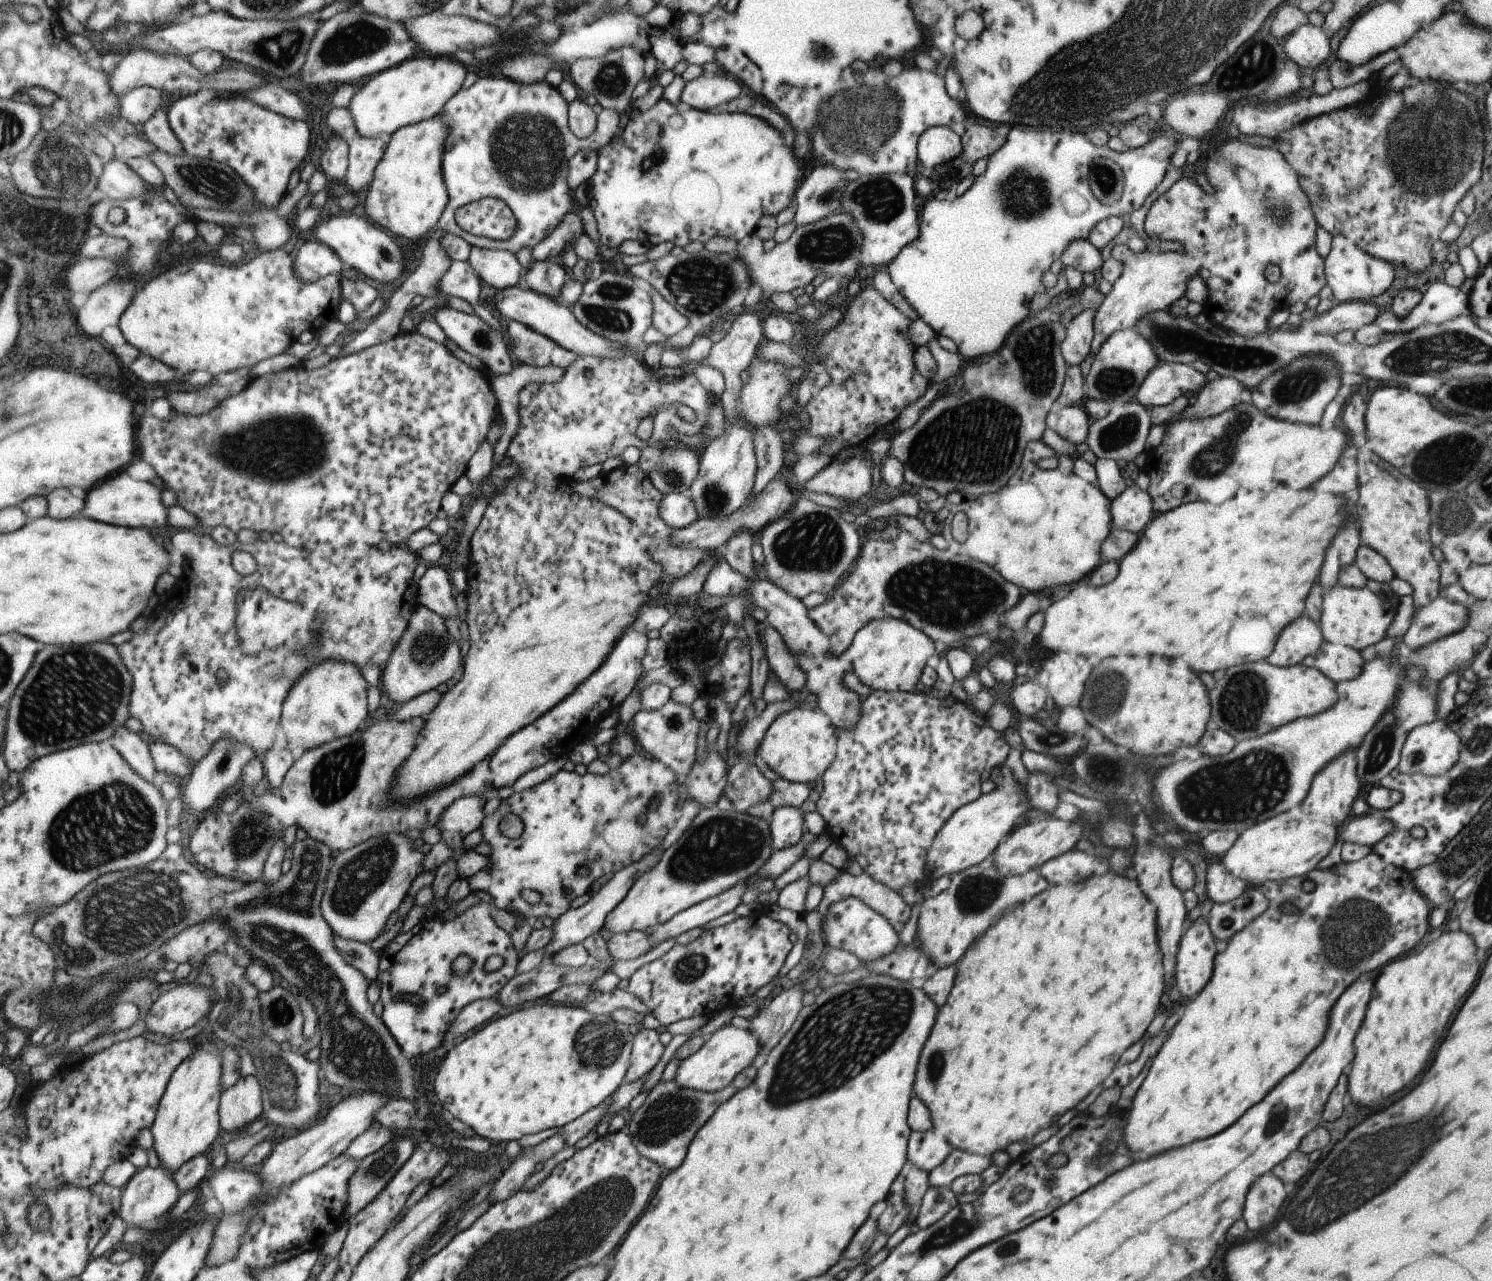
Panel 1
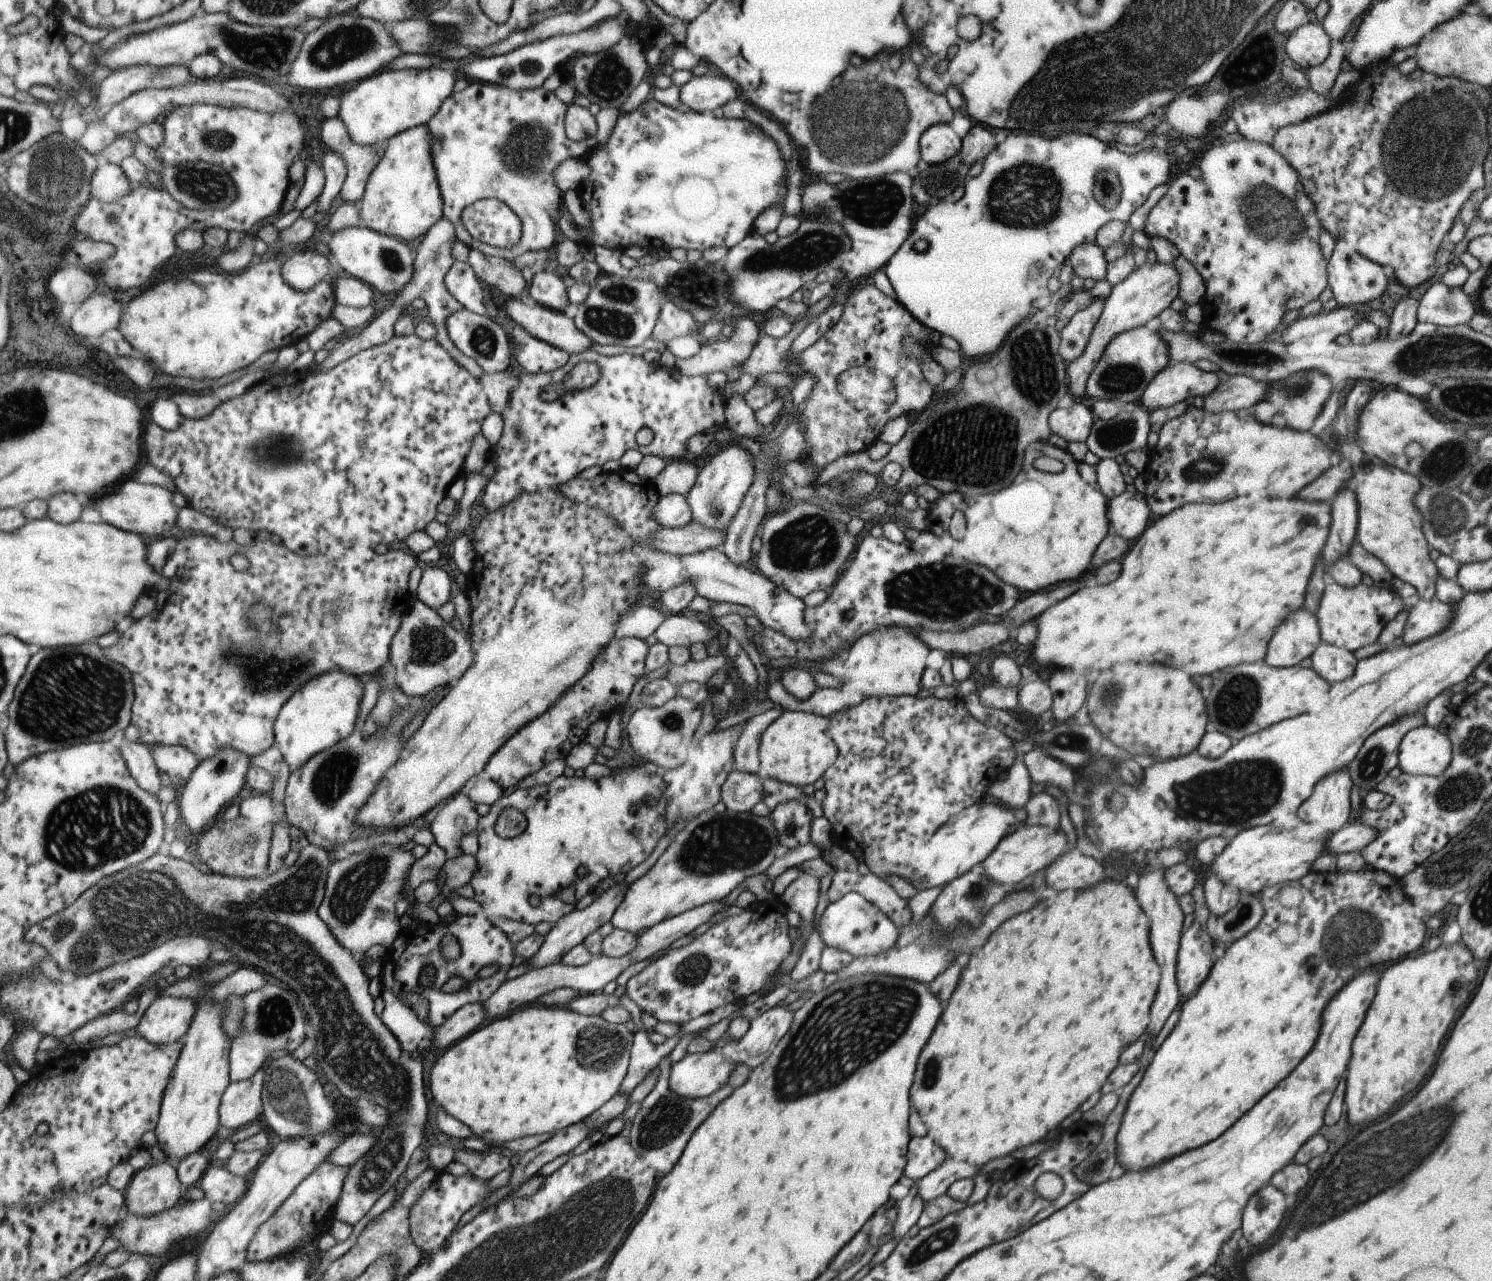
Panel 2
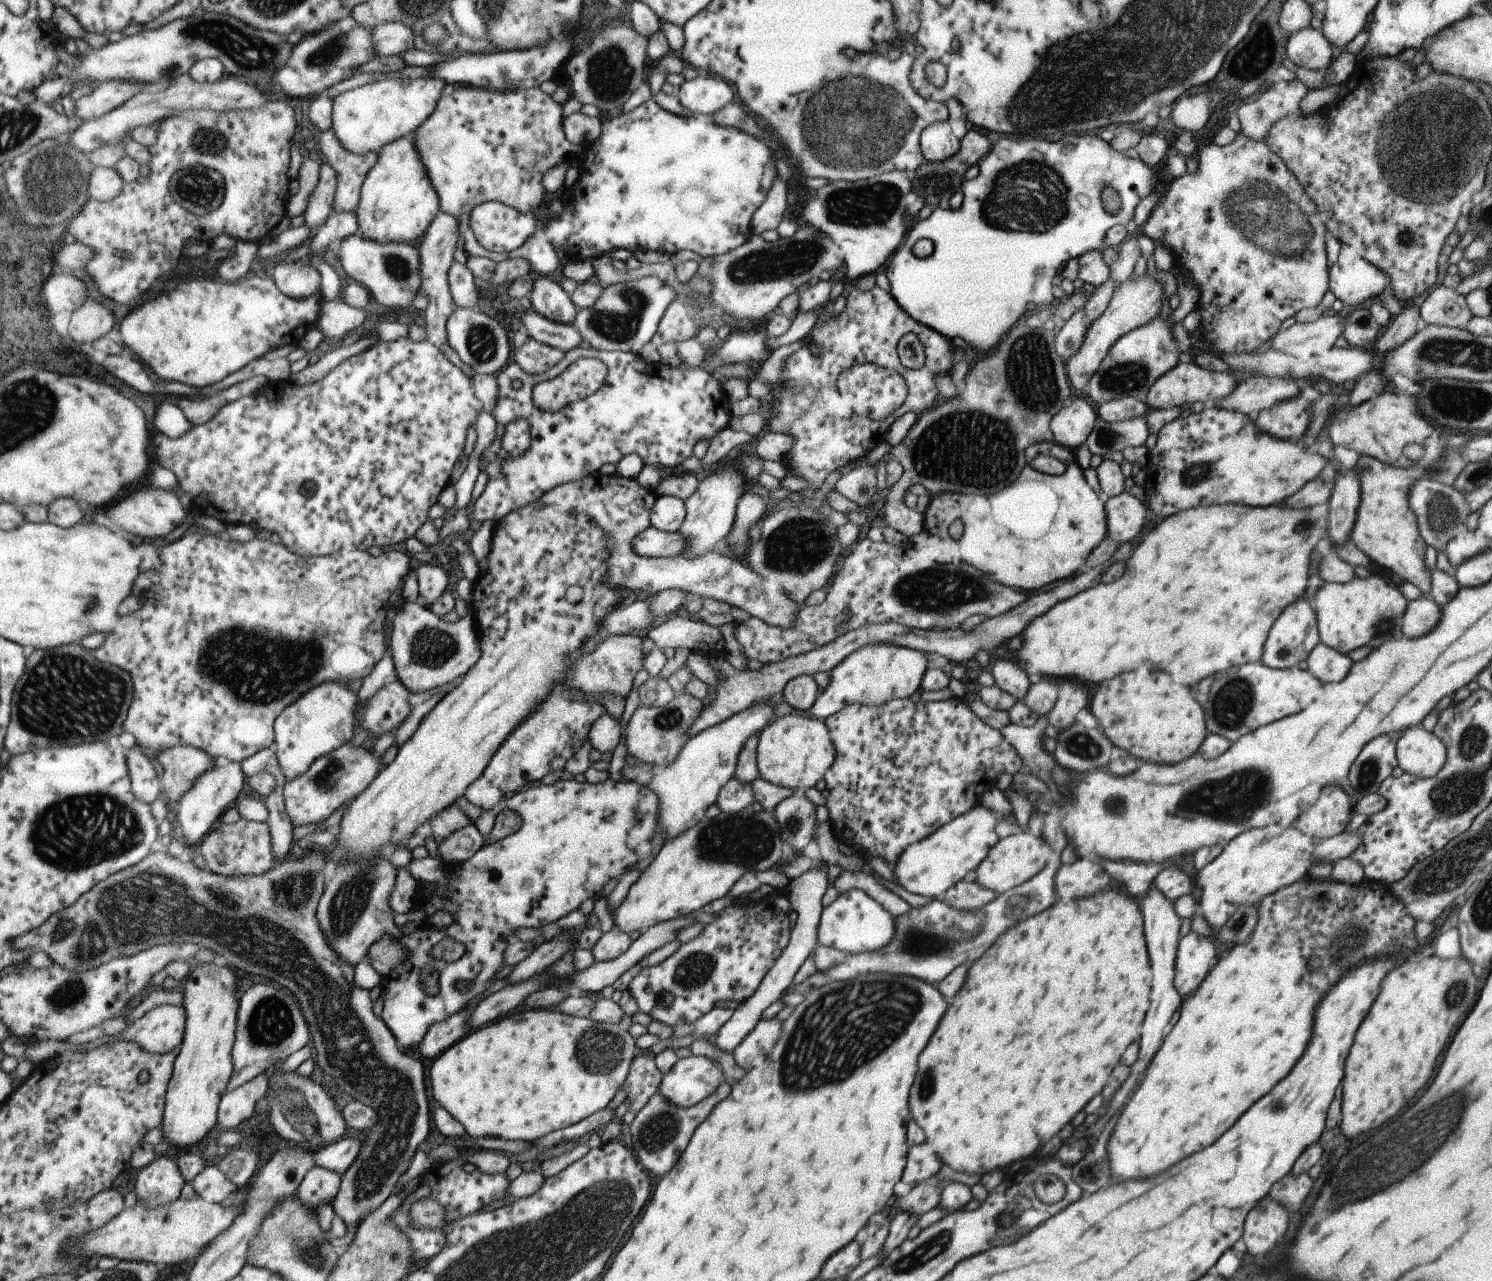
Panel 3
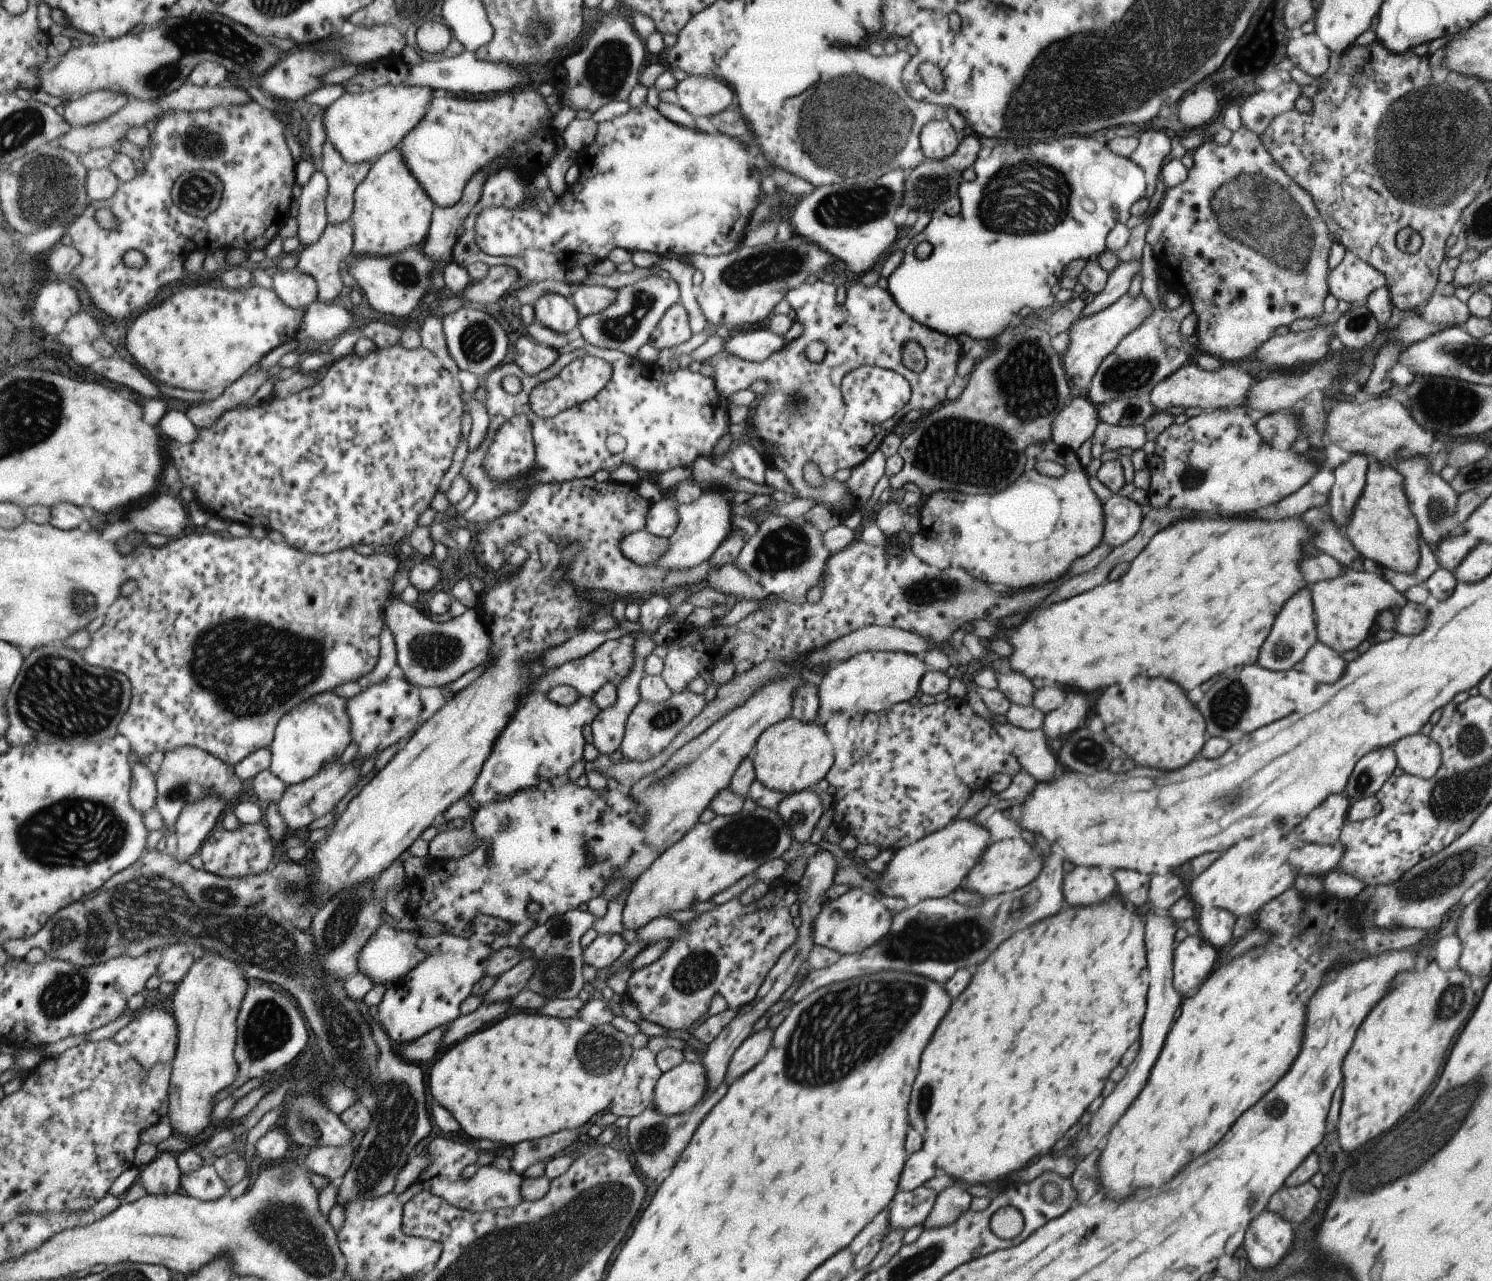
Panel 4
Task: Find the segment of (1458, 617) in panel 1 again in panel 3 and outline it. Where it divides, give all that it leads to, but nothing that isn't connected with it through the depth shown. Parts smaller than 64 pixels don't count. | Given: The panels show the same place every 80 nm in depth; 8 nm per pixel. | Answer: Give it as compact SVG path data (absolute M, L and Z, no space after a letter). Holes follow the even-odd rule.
M1418 599L1407 601L1405 611L1401 616L1403 616L1403 618L1401 618L1401 626L1399 626L1401 634L1403 634L1405 638L1417 638L1417 636L1427 634L1427 632L1437 624L1437 620L1439 620L1439 606L1432 600Z

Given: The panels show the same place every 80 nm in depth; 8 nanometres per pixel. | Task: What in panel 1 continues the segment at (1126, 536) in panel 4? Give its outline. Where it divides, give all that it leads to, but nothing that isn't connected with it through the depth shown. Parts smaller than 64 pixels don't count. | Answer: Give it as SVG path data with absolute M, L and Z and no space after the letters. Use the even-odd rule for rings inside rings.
M1136 485L1125 487L1125 490L1110 501L1111 525L1139 534L1152 519L1152 500L1146 490L1140 490Z

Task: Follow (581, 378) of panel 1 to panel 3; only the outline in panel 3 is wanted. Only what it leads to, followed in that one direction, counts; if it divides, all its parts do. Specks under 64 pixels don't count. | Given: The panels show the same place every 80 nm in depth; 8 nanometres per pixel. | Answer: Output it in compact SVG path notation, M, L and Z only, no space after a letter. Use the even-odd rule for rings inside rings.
M594 347L589 348L573 348L566 353L565 358L551 370L543 372L539 375L531 375L525 372L521 366L511 364L503 368L498 374L495 374L495 380L499 384L499 400L497 400L497 408L490 414L482 414L476 424L477 442L475 442L475 450L473 454L468 456L467 466L458 480L453 484L455 492L455 505L458 510L453 517L442 525L439 529L439 542L450 540L455 536L460 536L468 527L469 517L466 515L466 508L469 506L471 491L479 471L486 475L486 485L482 495L476 500L471 507L471 517L480 523L485 520L493 520L499 524L503 518L539 501L539 498L550 492L557 486L582 480L592 476L598 470L601 472L607 464L616 466L621 462L627 454L635 454L645 464L656 466L664 473L675 469L677 464L681 464L685 459L692 456L693 446L702 440L710 441L719 430L723 430L728 426L729 410L728 402L723 389L719 382L715 380L710 373L701 368L670 368L660 363L647 364L635 353L622 351L601 351ZM579 358L597 358L607 364L609 368L609 376L607 376L607 384L593 396L579 402L573 402L565 408L561 408L559 412L541 412L539 408L535 408L534 391L541 383L557 376L563 375L571 364L574 364ZM519 380L522 386L517 390L513 386L513 382ZM525 418L531 426L531 450L527 450L527 454L517 456L517 458L499 458L499 450L501 450L501 440L505 434L507 424L513 420Z

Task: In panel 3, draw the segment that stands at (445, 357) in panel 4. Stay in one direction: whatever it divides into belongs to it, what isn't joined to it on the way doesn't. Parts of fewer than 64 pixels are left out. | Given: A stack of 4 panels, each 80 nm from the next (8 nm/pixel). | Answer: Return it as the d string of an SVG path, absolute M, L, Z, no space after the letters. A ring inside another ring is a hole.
M440 211L439 215L435 218L434 223L431 224L429 231L426 233L426 236L423 238L423 241L420 245L420 254L421 254L421 276L423 276L423 284L421 284L421 292L428 297L428 307L426 308L426 333L427 333L427 342L435 344L435 347L439 348L455 366L459 366L469 378L474 376L476 373L459 358L459 354L453 350L453 346L449 344L448 332L447 332L447 322L449 318L453 315L453 312L457 310L458 305L453 299L450 290L450 281L449 281L449 272L451 266L455 262L455 248L459 244L459 233L460 225L459 220L461 218L455 218L449 214L449 212Z

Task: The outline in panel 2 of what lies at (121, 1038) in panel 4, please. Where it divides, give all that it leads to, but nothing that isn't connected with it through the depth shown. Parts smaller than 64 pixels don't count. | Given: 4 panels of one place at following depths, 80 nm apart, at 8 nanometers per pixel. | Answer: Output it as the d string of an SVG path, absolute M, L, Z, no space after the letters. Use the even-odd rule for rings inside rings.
M161 996L154 1000L139 1024L137 1034L155 1046L184 1040L197 1015L197 1000Z

